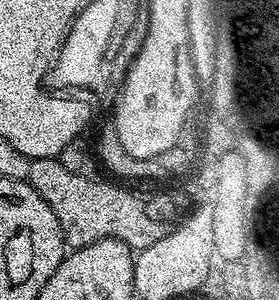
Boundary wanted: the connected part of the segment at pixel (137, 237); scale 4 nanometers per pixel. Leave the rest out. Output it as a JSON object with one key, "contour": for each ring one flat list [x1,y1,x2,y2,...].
{"contour":[[50,156,31,160,29,166,31,166,30,184,35,187,37,194,41,194,41,198,45,198,45,202,49,202,53,214,57,214,63,239,72,249,83,248,98,240,120,240,128,244,132,250,142,250,153,246,153,242,157,242,163,236,164,225,151,218,146,212,146,203,142,199,139,201,129,189,122,188,122,186,127,187,122,183,106,184,103,180,90,180,87,174,65,170,65,166,61,166,59,159]]}

